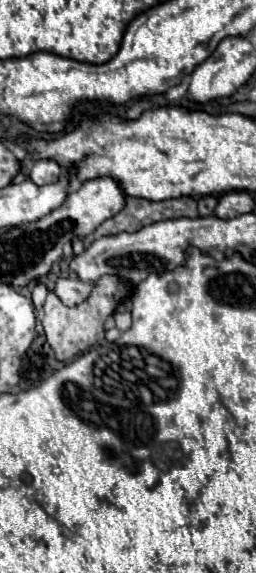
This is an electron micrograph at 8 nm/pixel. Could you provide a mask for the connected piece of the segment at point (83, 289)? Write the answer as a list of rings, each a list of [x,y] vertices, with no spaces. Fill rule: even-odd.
[[[58,279],[54,293],[60,297],[60,301],[68,307],[82,303],[92,291],[90,283],[84,283],[80,279]]]

